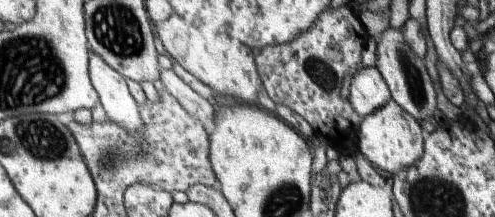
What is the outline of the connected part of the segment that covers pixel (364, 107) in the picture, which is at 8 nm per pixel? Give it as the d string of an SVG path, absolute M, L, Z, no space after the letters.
M376 66L359 69L348 89L349 102L361 119L378 111L392 99L389 87Z

